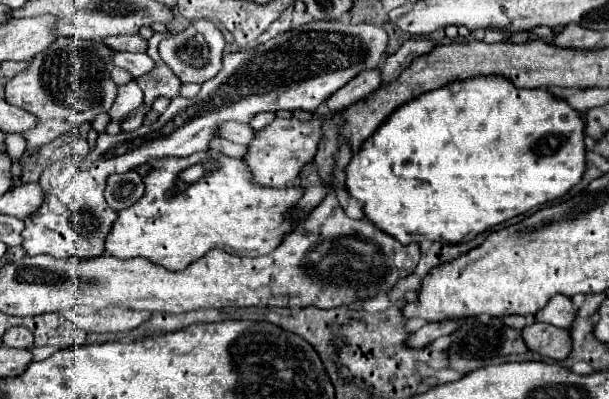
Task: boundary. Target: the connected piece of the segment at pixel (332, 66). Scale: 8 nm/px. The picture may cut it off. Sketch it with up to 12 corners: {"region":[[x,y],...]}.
{"region":[[310,22],[228,52],[194,98],[42,176],[26,254],[92,258],[106,178],[208,150],[216,124],[318,110],[388,34]]}

